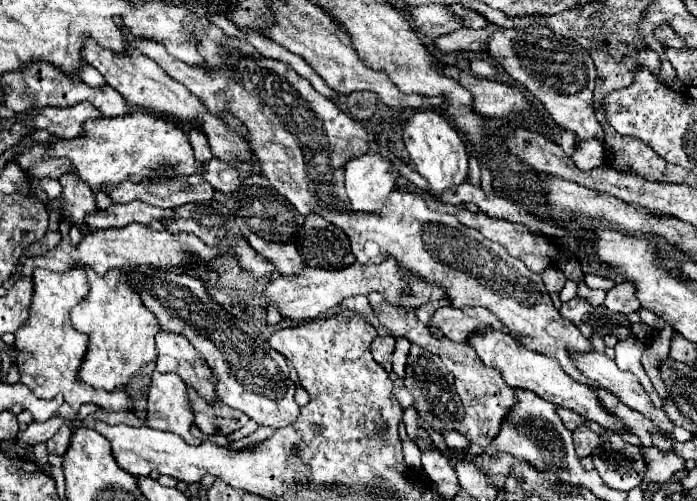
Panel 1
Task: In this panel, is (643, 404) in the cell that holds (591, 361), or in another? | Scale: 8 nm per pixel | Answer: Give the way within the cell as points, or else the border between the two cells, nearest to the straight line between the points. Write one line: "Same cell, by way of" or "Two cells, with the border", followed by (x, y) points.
Same cell, by way of (619, 384)

